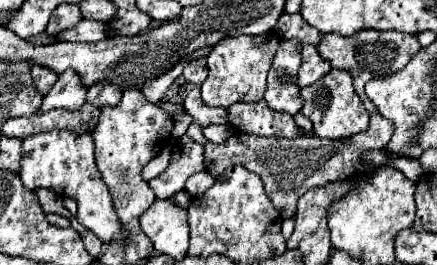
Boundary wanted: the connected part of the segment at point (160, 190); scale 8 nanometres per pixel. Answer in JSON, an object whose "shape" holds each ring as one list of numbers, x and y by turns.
{"shape":[[183,136,183,138,179,138,179,142,177,142,177,144,183,144,183,146,175,148,175,160,171,160,169,168,161,176,157,176,155,180,149,182,151,190,161,200,171,198,175,192,183,190,185,180,189,176,205,170,205,164,203,164,203,146,193,142,187,136]]}

